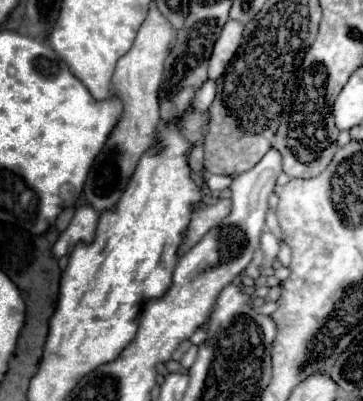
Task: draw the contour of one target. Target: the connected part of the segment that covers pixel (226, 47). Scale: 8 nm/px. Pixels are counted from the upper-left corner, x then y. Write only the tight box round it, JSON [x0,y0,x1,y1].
[208,20,244,80]

